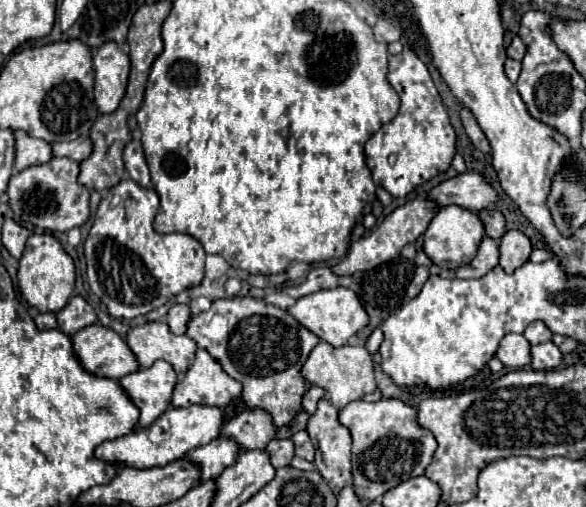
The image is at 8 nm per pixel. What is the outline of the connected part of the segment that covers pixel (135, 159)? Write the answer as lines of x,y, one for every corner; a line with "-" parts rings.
131,140
125,146
123,152
123,162
125,162
125,170
129,174
129,178
133,178
135,182
139,182
139,186
143,188
151,188
151,178
149,178
149,168
145,162
145,154
141,148
141,140

